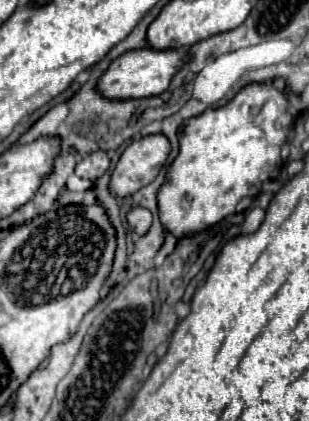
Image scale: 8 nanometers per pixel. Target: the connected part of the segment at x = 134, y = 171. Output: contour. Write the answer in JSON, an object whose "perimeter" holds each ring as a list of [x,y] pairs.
{"perimeter":[[[162,134],[144,136],[134,140],[120,156],[112,176],[108,190],[114,198],[132,196],[146,184],[150,184],[160,168],[164,166],[170,154],[170,142]]]}

